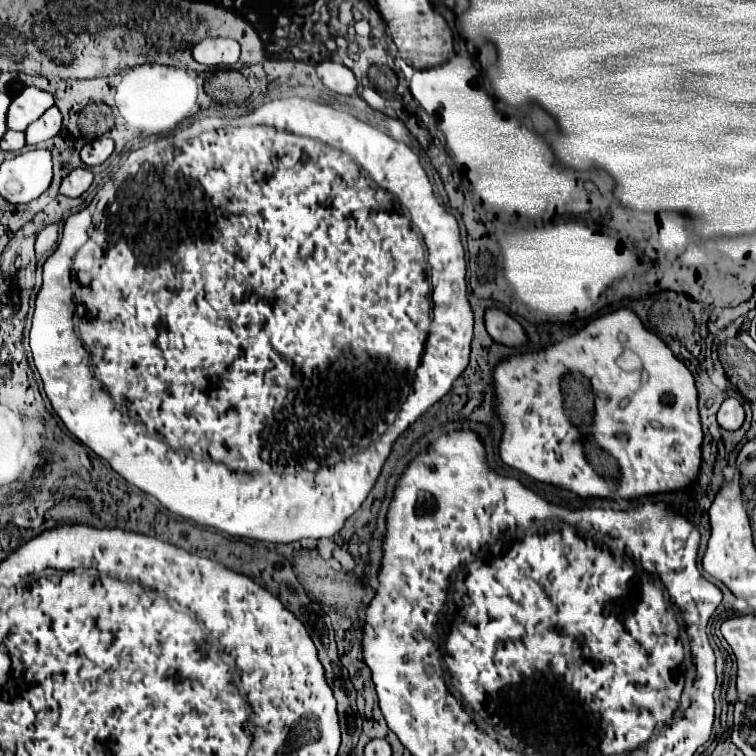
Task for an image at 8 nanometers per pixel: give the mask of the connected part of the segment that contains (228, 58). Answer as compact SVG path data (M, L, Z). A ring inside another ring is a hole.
M204 37L204 41L192 47L192 57L202 65L232 65L240 57L240 45L226 37Z

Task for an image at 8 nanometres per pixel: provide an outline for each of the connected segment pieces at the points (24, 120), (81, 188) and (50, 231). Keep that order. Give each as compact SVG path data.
M26 87L8 109L8 129L26 131L30 123L34 123L44 111L54 105L54 97L48 91L38 87Z
M72 169L64 179L62 179L62 185L60 185L60 193L66 195L66 197L80 197L92 183L94 179L94 173L90 169Z
M58 223L46 225L46 227L38 233L38 239L36 239L36 255L42 255L42 253L54 249L56 241L58 241Z

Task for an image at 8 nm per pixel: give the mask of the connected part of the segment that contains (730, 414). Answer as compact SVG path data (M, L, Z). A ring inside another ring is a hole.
M726 399L718 409L718 423L728 431L736 431L744 423L744 407L738 399Z

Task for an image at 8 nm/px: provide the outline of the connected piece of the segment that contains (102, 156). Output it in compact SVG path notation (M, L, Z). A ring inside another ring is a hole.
M98 137L82 147L80 157L88 167L96 167L96 165L104 163L112 151L114 151L114 141L108 137Z

